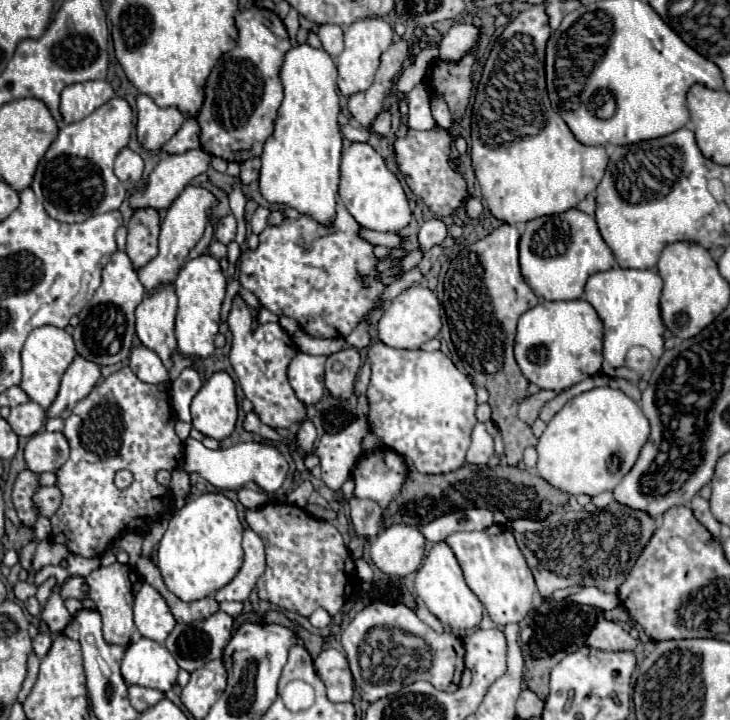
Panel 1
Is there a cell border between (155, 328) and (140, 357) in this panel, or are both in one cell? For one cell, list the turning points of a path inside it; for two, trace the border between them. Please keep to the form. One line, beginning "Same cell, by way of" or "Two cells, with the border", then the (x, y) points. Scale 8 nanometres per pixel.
Two cells, with the border (137, 342), (143, 343), (151, 348), (151, 350), (156, 351), (168, 369)

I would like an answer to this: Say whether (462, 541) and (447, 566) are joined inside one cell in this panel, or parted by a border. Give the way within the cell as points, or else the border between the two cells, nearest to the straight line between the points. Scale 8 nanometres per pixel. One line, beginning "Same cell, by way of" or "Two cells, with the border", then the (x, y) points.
Two cells, with the border (445, 541), (449, 548), (453, 550), (453, 554), (455, 554), (459, 566), (461, 566), (467, 586), (471, 588), (475, 596), (483, 603), (485, 614)

